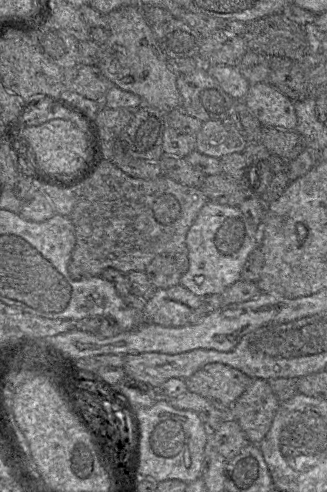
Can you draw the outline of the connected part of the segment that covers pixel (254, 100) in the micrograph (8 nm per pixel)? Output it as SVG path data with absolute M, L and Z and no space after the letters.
M269 82L251 84L243 101L263 126L296 129L294 102Z

